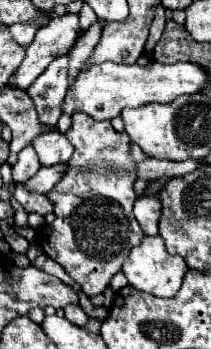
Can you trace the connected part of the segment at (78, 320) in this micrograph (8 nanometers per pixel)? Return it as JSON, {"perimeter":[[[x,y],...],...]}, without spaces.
{"perimeter":[[[68,304],[64,308],[64,314],[66,314],[66,320],[70,320],[76,326],[84,326],[88,322],[88,314],[80,306],[76,306],[76,304]]]}

